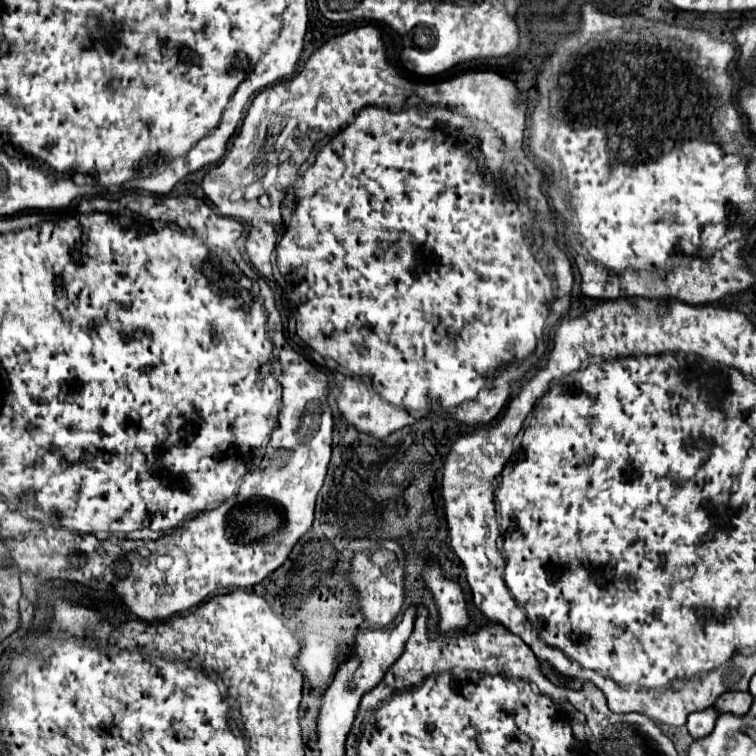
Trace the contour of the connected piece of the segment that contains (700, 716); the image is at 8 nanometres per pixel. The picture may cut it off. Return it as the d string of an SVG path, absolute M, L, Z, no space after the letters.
M707 708L707 710L703 710L703 712L693 712L693 714L689 714L689 718L687 718L687 728L689 728L689 734L693 736L693 738L703 738L703 736L707 736L711 730L713 730L713 726L715 726L715 720L717 720L717 710L713 710L713 708Z

